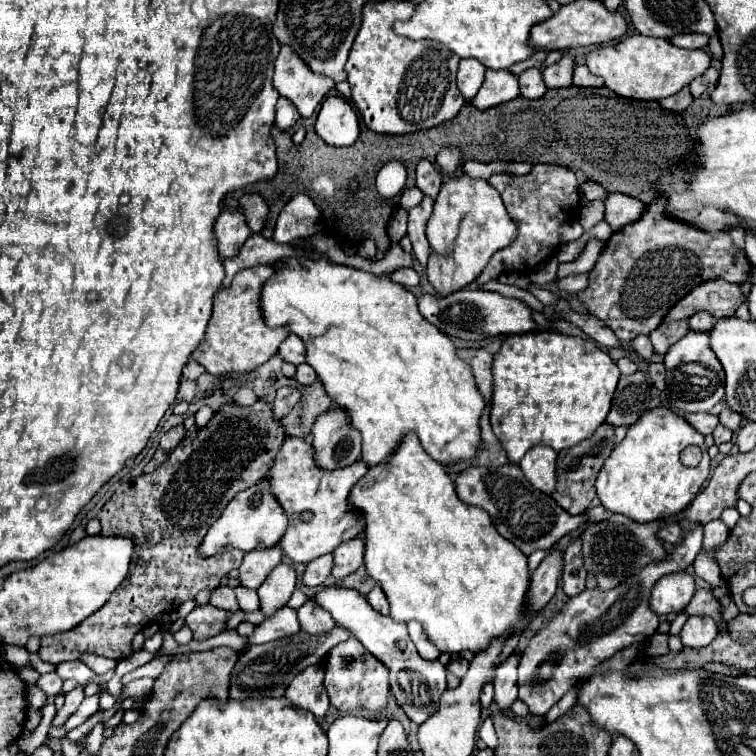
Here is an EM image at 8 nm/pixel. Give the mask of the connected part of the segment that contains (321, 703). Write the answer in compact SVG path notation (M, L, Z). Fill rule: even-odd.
M320 664L300 672L292 684L286 688L284 696L298 708L312 712L316 718L322 718L330 706L328 694L324 692L324 668Z

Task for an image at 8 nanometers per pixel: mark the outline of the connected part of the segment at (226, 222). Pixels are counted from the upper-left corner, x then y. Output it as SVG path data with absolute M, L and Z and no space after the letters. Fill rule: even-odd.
M222 208L216 224L214 224L214 234L218 238L218 252L222 258L234 258L242 244L246 242L246 238L252 234L248 224L246 224L246 216L242 208L236 210L228 210Z

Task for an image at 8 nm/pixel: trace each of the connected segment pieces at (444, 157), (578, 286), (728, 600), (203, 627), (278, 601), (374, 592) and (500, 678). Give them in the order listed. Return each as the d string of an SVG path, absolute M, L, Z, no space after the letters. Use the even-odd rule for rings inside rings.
M444 148L438 158L436 158L436 164L440 166L442 172L446 174L452 174L454 170L458 170L462 166L462 152L458 148Z
M584 272L584 274L570 274L564 280L556 280L556 286L560 290L566 290L566 292L580 292L580 290L588 288L588 272Z
M730 595L722 597L720 599L720 603L722 618L726 623L739 614L739 610Z
M206 604L206 606L194 608L188 614L186 626L194 632L196 640L204 640L204 638L210 638L210 636L216 636L216 634L224 632L226 624L228 624L228 618L230 618L230 612Z
M278 564L268 574L264 584L258 588L260 612L264 616L272 616L280 608L284 608L294 592L294 584L296 584L296 572L288 564Z
M374 586L374 588L370 590L370 594L368 594L368 604L370 604L376 612L380 612L380 614L388 614L388 600L386 600L386 596L384 596L384 592L382 592L380 586Z
M514 652L510 658L506 658L498 668L496 668L496 678L494 678L494 702L498 704L500 710L508 710L512 702L518 698L518 688L516 688L516 668L520 664L520 652Z

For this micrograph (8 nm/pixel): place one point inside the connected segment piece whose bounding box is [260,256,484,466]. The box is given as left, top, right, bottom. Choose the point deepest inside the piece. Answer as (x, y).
(391, 371)

